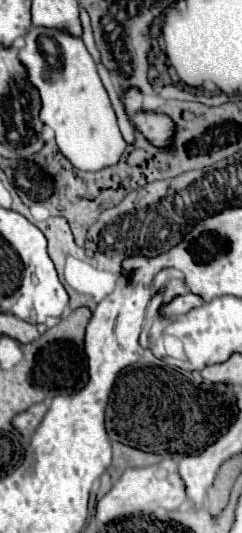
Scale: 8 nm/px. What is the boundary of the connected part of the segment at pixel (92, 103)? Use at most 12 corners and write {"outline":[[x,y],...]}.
{"outline":[[32,27],[18,59],[80,171],[128,143],[82,39]]}

